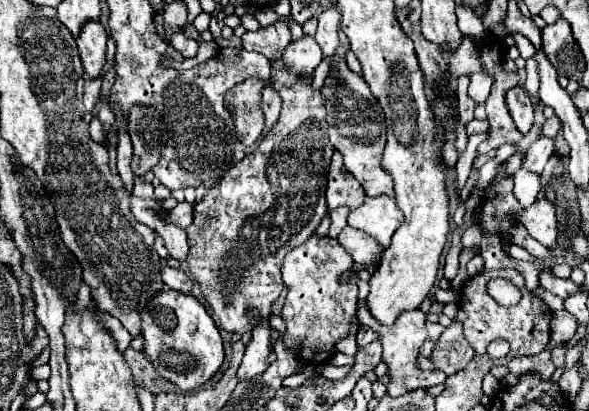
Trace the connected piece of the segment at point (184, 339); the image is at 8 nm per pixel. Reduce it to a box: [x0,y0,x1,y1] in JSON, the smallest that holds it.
[142,289,224,391]

